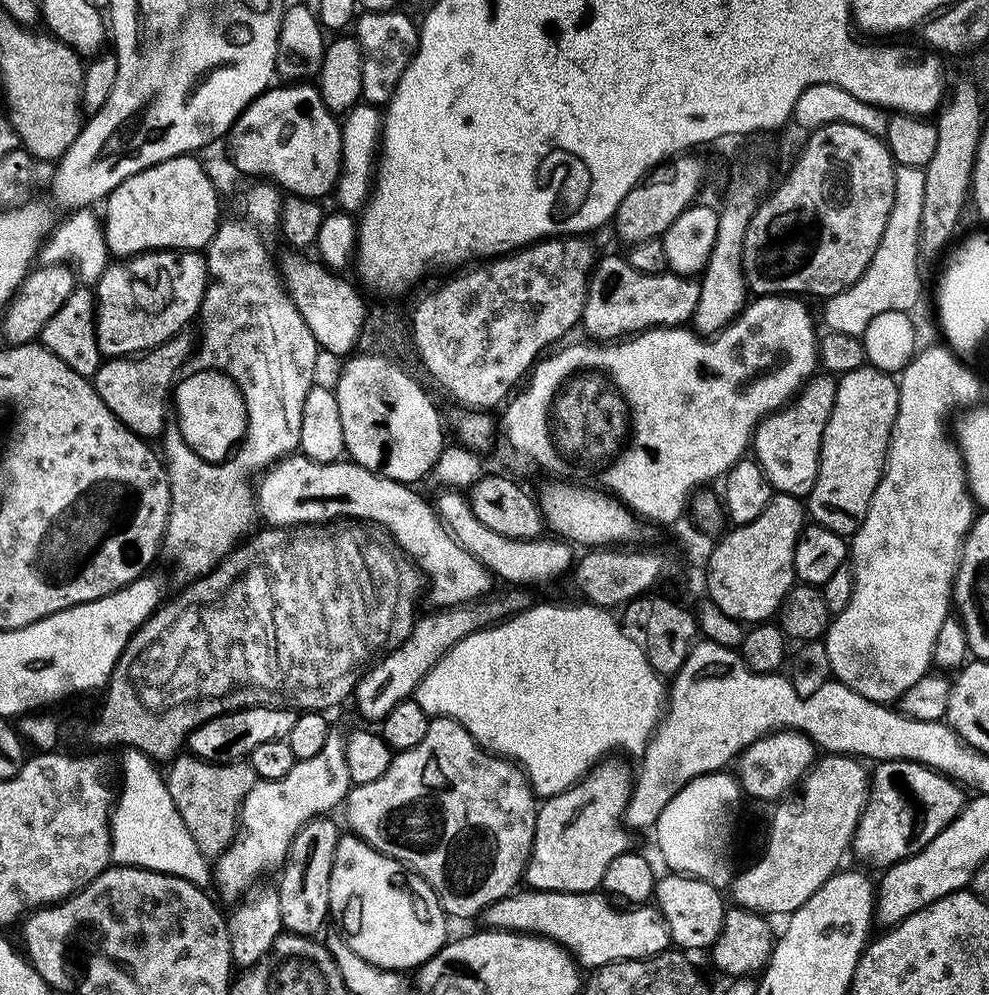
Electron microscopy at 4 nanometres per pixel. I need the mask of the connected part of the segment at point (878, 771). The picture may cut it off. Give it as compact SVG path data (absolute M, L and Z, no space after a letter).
M885 760L877 763L870 772L868 801L852 836L851 855L856 855L864 864L877 864L880 870L887 869L899 860L910 858L918 854L918 850L930 846L930 842L934 842L934 838L938 838L938 834L942 834L942 830L946 830L954 818L958 818L965 803L965 789L957 781L942 772L927 768L925 764L915 764L913 760Z

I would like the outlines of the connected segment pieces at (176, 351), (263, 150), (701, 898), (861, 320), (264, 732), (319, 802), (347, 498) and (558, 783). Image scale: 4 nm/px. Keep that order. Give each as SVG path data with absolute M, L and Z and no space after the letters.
M185 330L172 336L166 342L162 342L156 348L149 348L146 352L141 352L135 356L118 356L108 358L101 363L96 375L91 377L93 388L95 388L98 398L106 402L106 406L119 419L120 423L127 426L131 432L136 433L141 438L156 436L164 428L164 419L170 416L170 393L181 375L184 363L194 351L194 336L191 331Z
M284 82L281 88L269 87L257 100L252 100L250 106L235 122L226 137L228 156L232 164L240 172L245 172L248 178L263 178L276 185L285 193L294 196L304 196L319 201L336 186L342 162L341 121L322 102L319 87L308 82Z
M661 875L657 879L654 904L666 918L666 926L672 935L672 944L680 950L689 950L688 948L711 949L722 930L726 911L726 900L724 904L723 898L720 897L721 889L715 884L699 880L697 876L667 875Z
M898 166L895 172L894 205L891 206L886 230L883 231L882 241L874 252L870 266L854 286L825 301L824 320L829 331L860 336L879 314L890 310L907 313L913 311L912 308L920 296L918 266L924 194L923 169Z
M288 706L270 707L241 707L239 710L228 710L204 724L196 725L187 733L187 751L200 760L243 761L254 750L254 746L261 742L287 740L290 730L294 727L297 713Z
M336 730L329 731L326 743L322 750L314 754L314 758L297 760L294 770L282 778L273 780L257 780L241 802L239 819L236 821L235 836L223 853L214 860L214 888L220 891L219 899L236 902L241 899L257 883L263 872L279 869L283 865L286 854L290 850L290 842L294 842L294 834L306 826L306 822L316 819L318 816L332 814L339 809L348 799L348 791L354 787L350 778L350 769L346 766L345 733Z
M293 454L276 461L259 477L255 493L263 523L265 520L268 523L265 525L273 529L328 526L339 521L367 522L382 526L395 541L397 549L416 561L431 585L493 583L494 577L488 567L452 537L440 521L433 501L419 496L416 490L353 464L348 458L320 462L303 454Z
M536 602L531 608L519 612L516 616L510 616L498 624L470 633L466 638L462 638L462 642L455 644L432 667L430 674L426 674L426 678L422 678L422 682L416 687L414 693L418 706L422 706L422 710L426 710L426 714L430 718L449 716L452 720L457 720L489 752L516 761L527 773L528 780L532 783L532 791L540 798L565 792L571 784L575 784L581 776L595 768L601 760L611 757L613 754L629 752L633 758L639 757L643 753L648 739L656 731L656 725L660 723L662 709L666 704L665 681L652 668L642 649L626 637L622 630L621 621L609 609L597 608L596 605L587 602L579 603L540 604L540 602Z

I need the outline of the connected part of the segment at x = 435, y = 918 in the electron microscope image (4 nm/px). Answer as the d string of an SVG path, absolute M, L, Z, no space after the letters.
M355 834L341 835L336 847L330 874L330 912L334 920L340 923L339 931L346 937L348 945L362 958L366 958L366 962L379 968L415 970L427 962L439 948L443 948L450 936L449 917L431 886L417 872L374 850Z

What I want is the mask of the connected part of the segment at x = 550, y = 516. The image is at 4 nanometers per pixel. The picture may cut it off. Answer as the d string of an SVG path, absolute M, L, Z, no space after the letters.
M577 484L578 486L548 486L538 494L547 525L557 537L584 546L624 546L636 542L640 536L640 524L635 512L607 491Z

